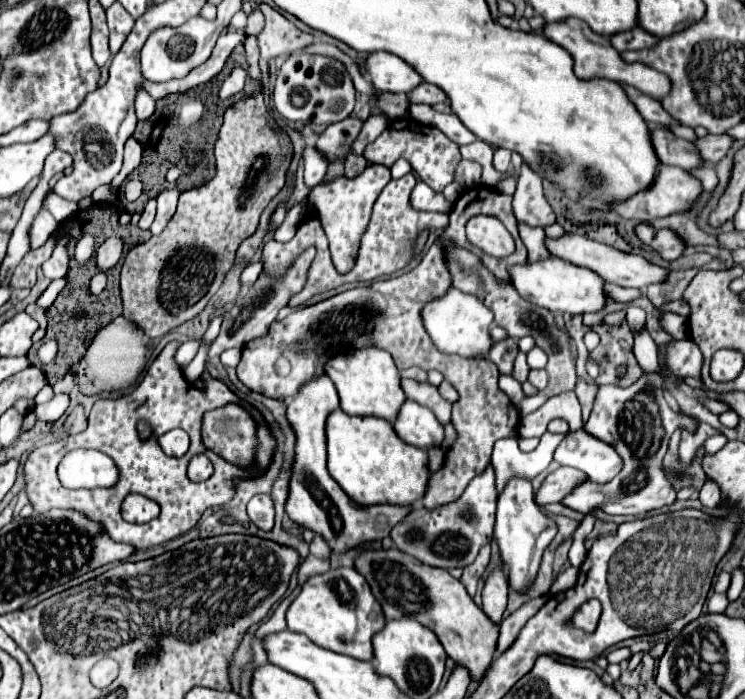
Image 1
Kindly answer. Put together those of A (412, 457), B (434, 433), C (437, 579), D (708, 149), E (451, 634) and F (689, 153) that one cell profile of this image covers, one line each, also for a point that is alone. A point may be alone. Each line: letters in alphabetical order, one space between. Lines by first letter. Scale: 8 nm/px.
A
B
C E
D
F

